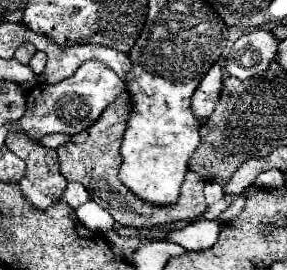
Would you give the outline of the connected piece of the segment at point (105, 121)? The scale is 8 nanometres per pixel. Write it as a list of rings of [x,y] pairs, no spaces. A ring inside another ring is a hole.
[[[123,91],[123,95],[119,95],[111,103],[111,107],[107,107],[107,111],[103,111],[103,115],[93,123],[93,127],[87,127],[87,131],[71,135],[69,143],[63,143],[61,147],[57,147],[61,175],[69,181],[81,183],[87,189],[87,193],[91,195],[91,199],[97,205],[101,205],[103,209],[107,209],[111,213],[111,217],[121,225],[153,227],[153,225],[169,225],[179,219],[185,219],[185,221],[197,219],[199,207],[205,207],[205,197],[203,197],[205,183],[193,171],[187,171],[185,181],[181,185],[181,195],[175,205],[151,205],[151,203],[139,199],[137,195],[133,195],[119,181],[117,171],[121,166],[120,146],[123,131],[125,131],[125,121],[127,121],[127,103],[129,103],[129,95],[127,95],[127,91]]]

